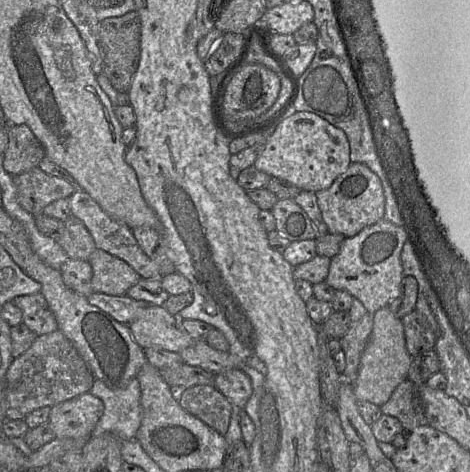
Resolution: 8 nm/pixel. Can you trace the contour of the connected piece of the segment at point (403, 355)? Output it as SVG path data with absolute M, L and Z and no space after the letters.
M402 296L373 314L373 328L361 355L357 377L351 383L358 401L370 401L376 405L386 404L396 388L408 379L413 357L406 347L402 318L397 316Z

